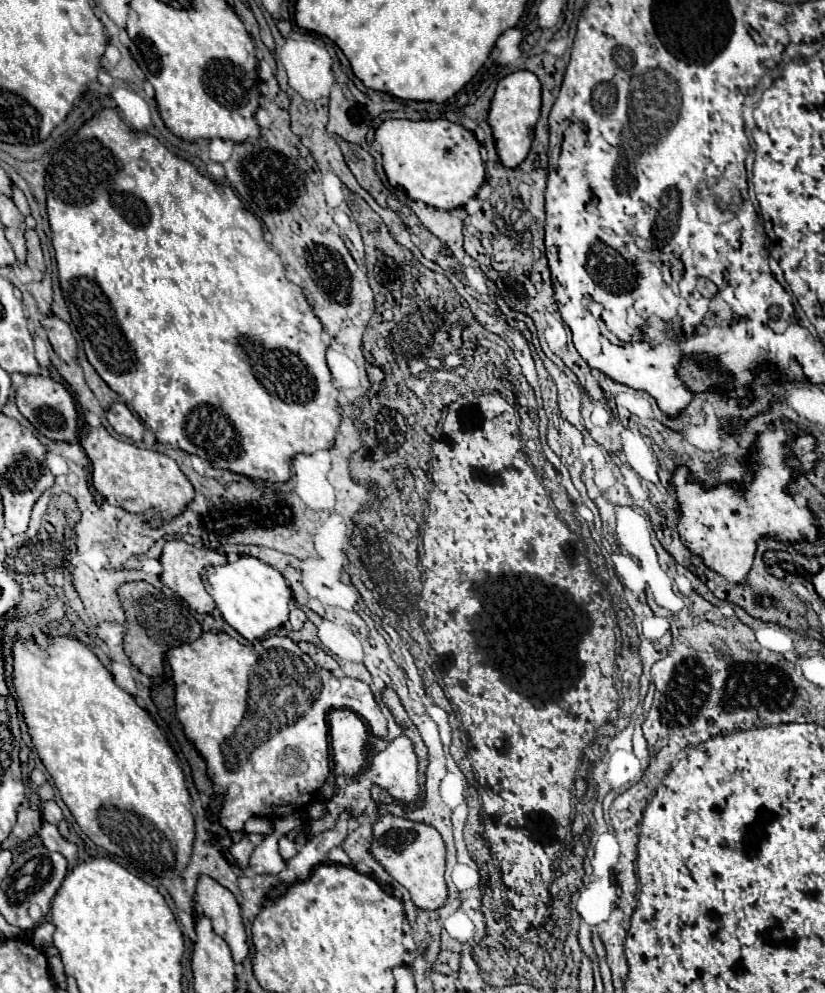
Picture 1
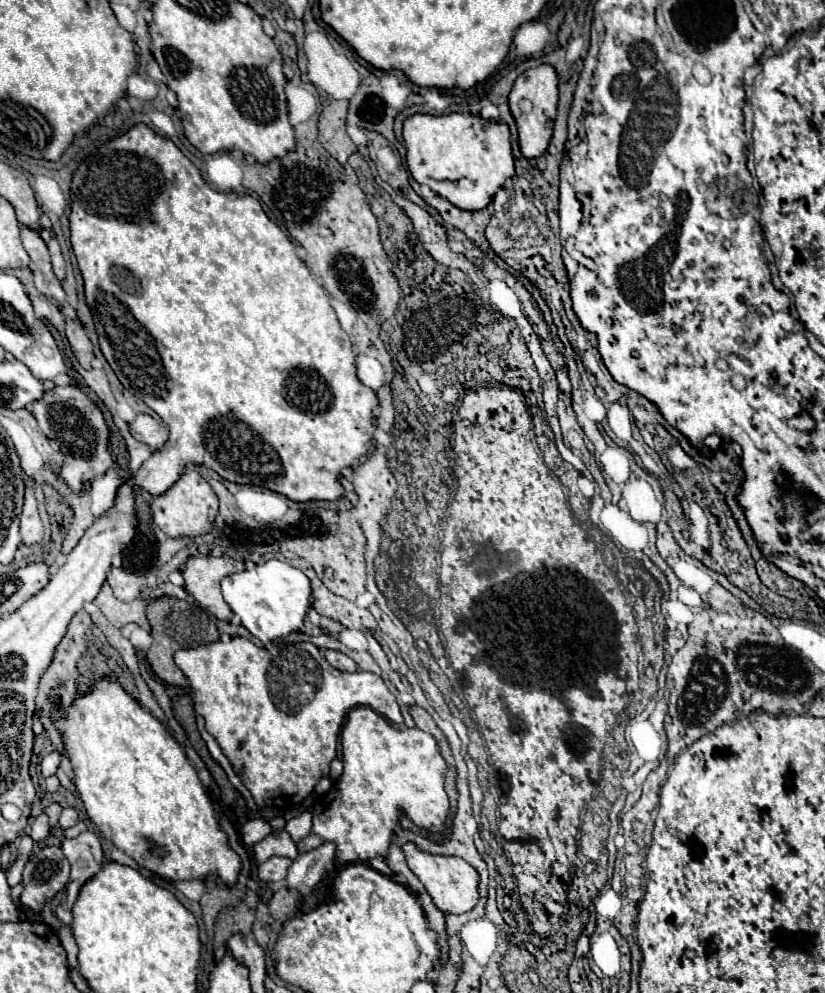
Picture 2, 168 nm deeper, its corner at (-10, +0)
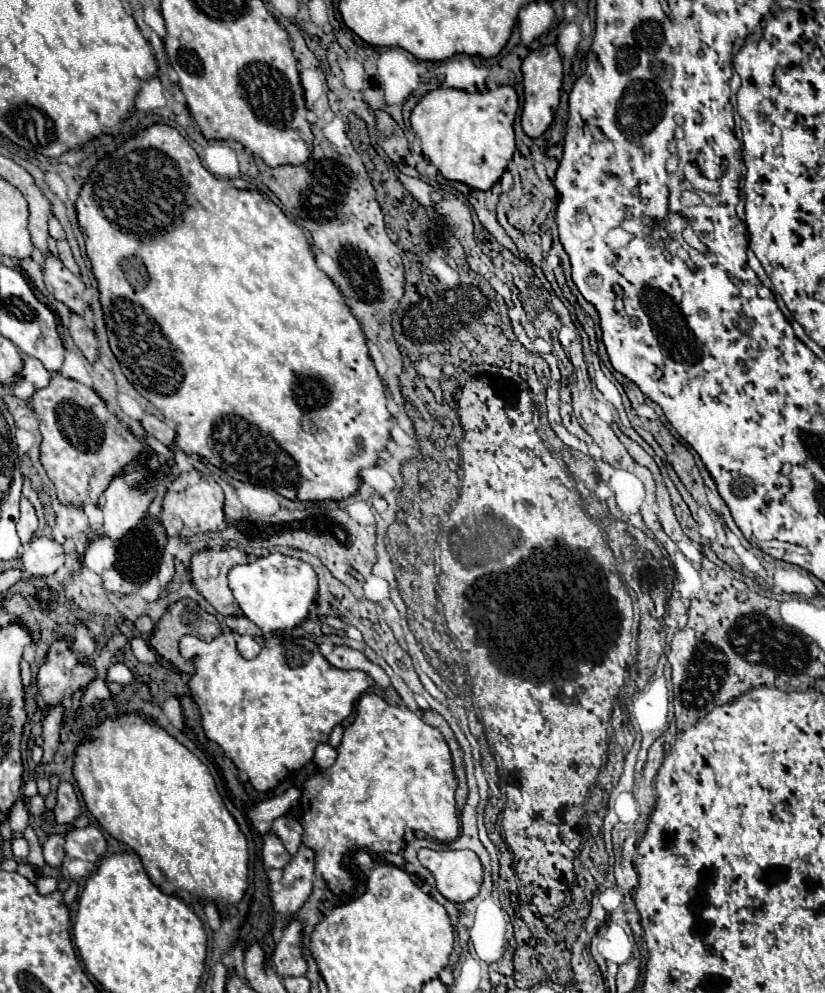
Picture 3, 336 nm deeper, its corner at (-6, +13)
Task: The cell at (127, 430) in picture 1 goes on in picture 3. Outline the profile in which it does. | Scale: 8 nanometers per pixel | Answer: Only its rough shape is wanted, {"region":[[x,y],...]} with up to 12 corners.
{"region":[[144,414],[146,434],[172,446],[176,428],[152,414]]}

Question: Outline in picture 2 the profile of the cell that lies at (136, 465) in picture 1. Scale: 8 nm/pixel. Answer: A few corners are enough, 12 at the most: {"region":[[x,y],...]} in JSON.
{"region":[[194,467],[152,497],[168,537],[212,531],[218,497]]}

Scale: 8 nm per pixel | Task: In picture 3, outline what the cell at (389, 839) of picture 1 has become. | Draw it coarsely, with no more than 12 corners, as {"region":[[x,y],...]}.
{"region":[[420,848],[418,860],[450,902],[478,894],[472,850]]}

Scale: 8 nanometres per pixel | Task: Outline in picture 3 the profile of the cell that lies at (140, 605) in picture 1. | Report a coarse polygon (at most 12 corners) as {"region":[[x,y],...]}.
{"region":[[192,598],[168,606],[152,646],[180,672],[192,664],[180,656],[184,634],[202,640],[220,636],[220,624]]}

